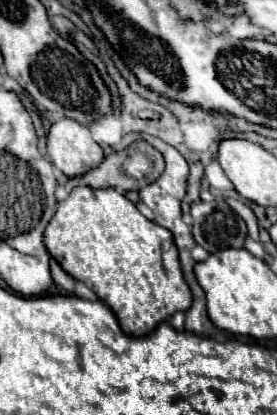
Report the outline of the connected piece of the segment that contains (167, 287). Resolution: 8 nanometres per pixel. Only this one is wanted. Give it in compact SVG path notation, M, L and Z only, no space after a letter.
M75 187L65 201L57 205L57 213L45 229L45 247L53 259L77 281L83 281L95 295L111 307L125 335L145 337L177 311L187 311L191 291L183 279L177 247L169 229L143 217L135 205L115 189Z

